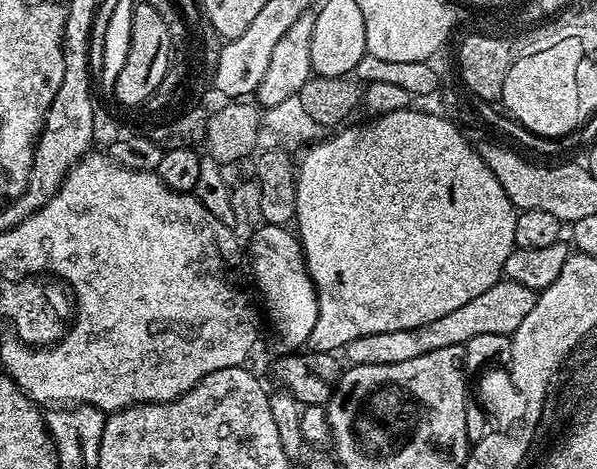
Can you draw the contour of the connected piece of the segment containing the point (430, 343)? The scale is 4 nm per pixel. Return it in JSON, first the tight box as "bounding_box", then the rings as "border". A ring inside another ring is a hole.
{"bounding_box":[343,279,537,366],"border":[[[504,279],[494,284],[486,293],[474,297],[474,301],[466,301],[459,309],[429,321],[426,325],[418,325],[418,329],[394,329],[390,333],[366,333],[366,337],[354,337],[354,341],[343,344],[343,358],[351,366],[358,365],[394,365],[401,361],[410,361],[414,357],[422,357],[426,353],[434,353],[434,349],[447,349],[449,345],[463,347],[474,337],[486,333],[502,333],[512,336],[522,325],[526,313],[534,309],[537,292],[526,289],[526,285],[518,285],[514,281]]]}

